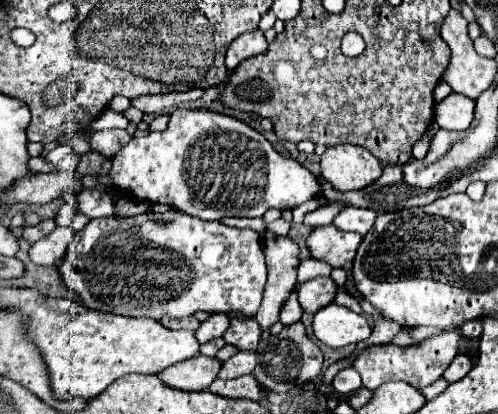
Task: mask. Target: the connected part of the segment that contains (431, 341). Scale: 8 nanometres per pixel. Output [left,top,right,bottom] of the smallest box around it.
[355,331,459,391]

